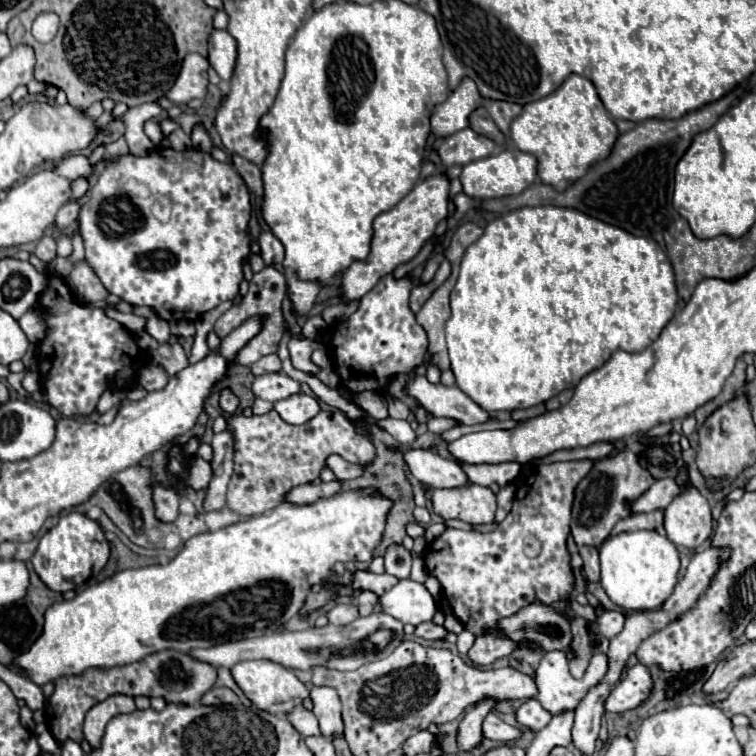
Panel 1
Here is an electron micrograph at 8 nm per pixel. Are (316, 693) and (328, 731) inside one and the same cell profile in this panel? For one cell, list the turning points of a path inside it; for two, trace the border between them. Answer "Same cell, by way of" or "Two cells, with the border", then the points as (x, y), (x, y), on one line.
Same cell, by way of (329, 712)

